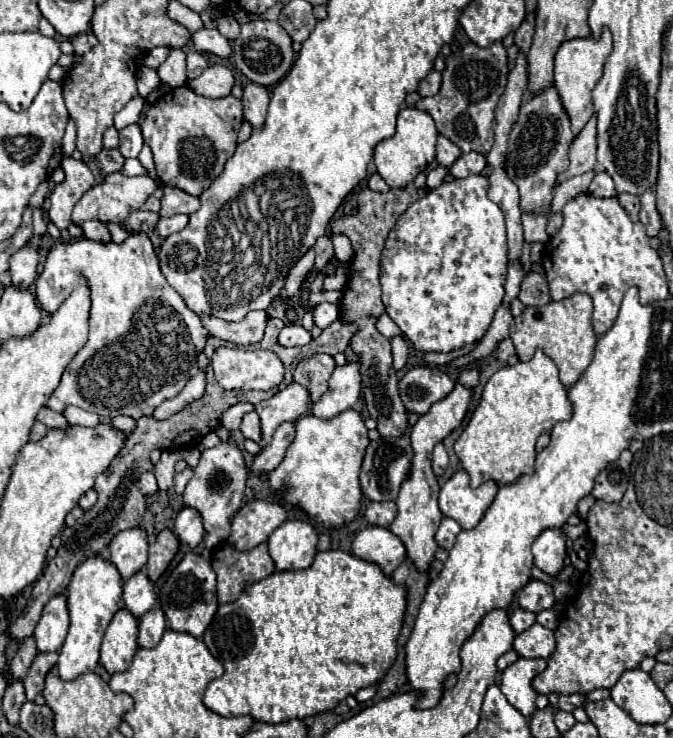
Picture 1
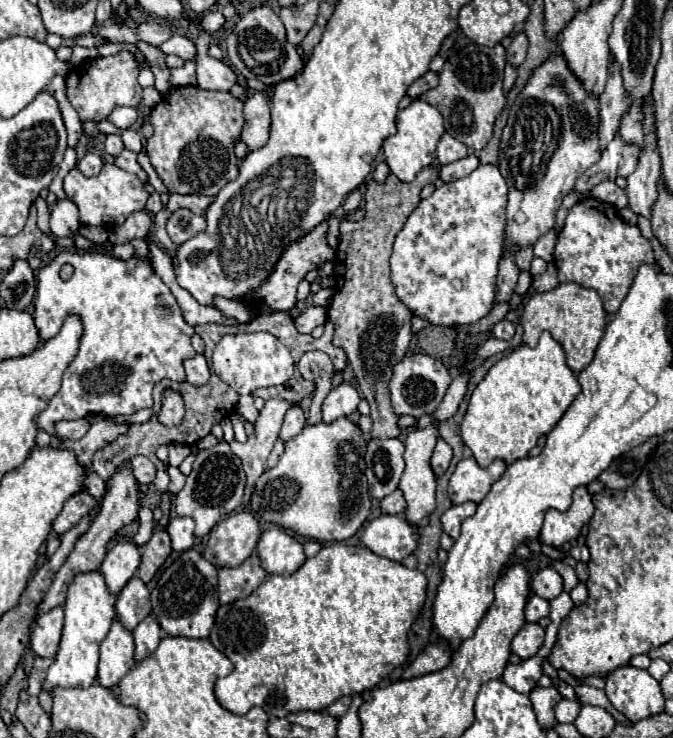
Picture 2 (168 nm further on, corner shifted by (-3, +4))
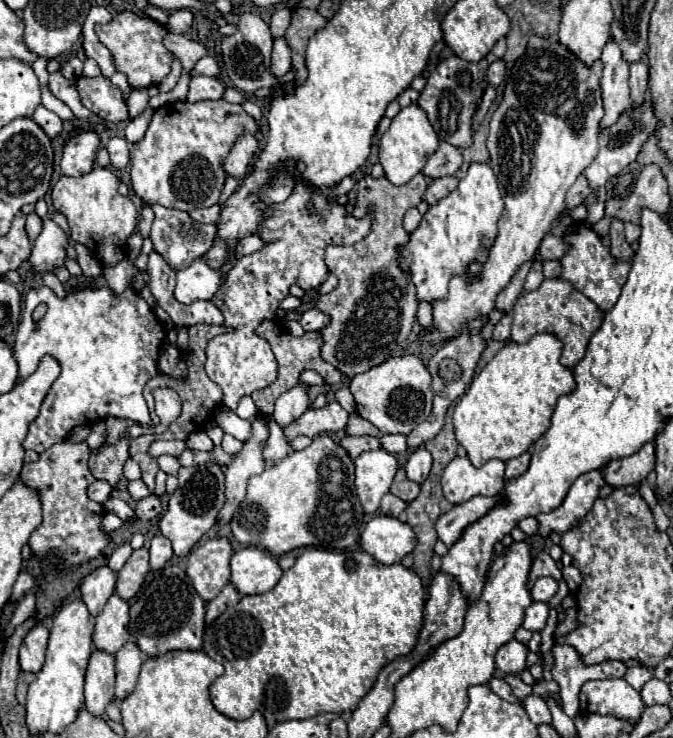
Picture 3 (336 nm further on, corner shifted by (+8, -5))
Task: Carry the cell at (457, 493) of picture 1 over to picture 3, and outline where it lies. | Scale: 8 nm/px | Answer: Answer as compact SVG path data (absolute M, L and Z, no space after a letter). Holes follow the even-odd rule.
M455 457L441 475L443 495L449 503L459 505L475 495L495 497L501 491L505 463L499 459L487 461L475 469L467 457Z

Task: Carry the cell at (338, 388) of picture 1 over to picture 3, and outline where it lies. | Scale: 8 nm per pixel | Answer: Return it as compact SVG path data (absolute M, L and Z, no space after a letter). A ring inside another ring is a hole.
M331 401L321 409L307 409L297 421L285 427L285 435L289 441L295 439L297 435L315 437L319 433L339 431L347 425L347 421L349 421L349 413L337 401Z

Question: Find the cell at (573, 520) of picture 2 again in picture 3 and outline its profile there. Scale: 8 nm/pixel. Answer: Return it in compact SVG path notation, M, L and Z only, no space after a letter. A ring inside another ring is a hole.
M591 471L591 473L585 473L579 479L575 479L575 483L571 485L561 507L557 507L549 513L537 515L537 525L539 525L537 533L543 539L547 539L551 533L563 535L569 529L577 527L579 521L593 507L593 501L597 499L597 493L603 485L605 485L605 481L601 477L601 471Z

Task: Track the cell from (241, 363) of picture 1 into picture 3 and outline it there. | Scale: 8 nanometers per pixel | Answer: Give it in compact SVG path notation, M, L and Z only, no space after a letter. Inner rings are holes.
M299 183L285 203L267 209L259 231L259 237L267 241L267 245L251 255L241 257L227 273L227 279L217 295L211 299L223 311L225 325L235 329L233 333L217 335L209 341L205 361L209 379L223 389L223 403L227 409L235 411L241 397L265 389L277 379L277 361L271 345L257 337L255 329L267 317L275 317L279 303L289 295L291 285L299 285L307 291L319 287L325 281L329 273L325 269L327 245L353 245L369 233L369 227L371 215L355 219L353 215L345 213L343 205L329 203L325 195L313 191L305 183ZM247 309L257 309L257 313L249 315Z

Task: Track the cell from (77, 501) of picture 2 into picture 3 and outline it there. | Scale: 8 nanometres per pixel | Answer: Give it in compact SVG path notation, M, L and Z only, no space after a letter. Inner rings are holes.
M61 441L41 453L37 461L25 463L21 471L21 479L39 493L43 505L43 523L33 531L29 545L35 555L45 557L47 553L51 553L53 561L65 561L69 569L97 557L107 545L107 535L101 531L101 519L105 515L105 509L103 505L93 503L87 497L87 487L95 481L87 467L89 455L91 449L85 441Z

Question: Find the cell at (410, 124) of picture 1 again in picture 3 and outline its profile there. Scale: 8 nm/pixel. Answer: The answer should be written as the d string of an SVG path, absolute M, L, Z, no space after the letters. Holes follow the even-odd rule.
M419 105L403 107L391 121L391 127L381 135L379 141L379 163L385 169L385 177L393 185L405 185L413 175L421 173L425 167L425 161L437 151L439 139L433 131L425 111Z

